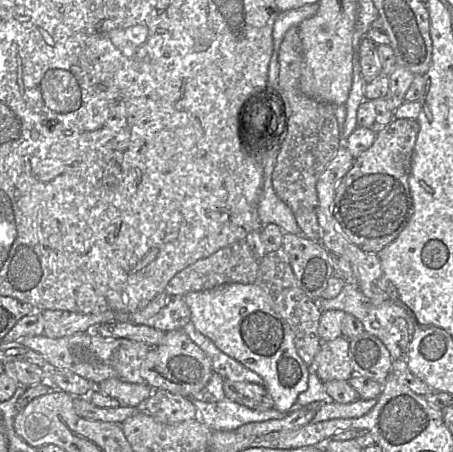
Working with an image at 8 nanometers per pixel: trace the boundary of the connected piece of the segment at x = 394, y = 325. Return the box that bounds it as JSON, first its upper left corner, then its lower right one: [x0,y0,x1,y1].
[313,284,414,360]

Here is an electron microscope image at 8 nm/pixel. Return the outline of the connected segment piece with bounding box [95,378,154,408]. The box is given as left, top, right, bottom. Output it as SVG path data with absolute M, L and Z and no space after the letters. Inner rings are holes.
M115 378L106 379L95 385L95 387L99 392L115 398L120 406L138 408L141 408L142 403L154 392L154 389L146 383L134 384Z

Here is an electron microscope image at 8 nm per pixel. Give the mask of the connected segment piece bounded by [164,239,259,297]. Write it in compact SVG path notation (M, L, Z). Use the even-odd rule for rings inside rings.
M245 239L230 244L210 256L200 259L178 272L167 284L164 292L170 296L217 288L225 284L253 284L256 282L259 260L251 253Z

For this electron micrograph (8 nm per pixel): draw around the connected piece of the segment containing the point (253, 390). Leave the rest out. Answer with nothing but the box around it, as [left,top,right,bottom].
[223,379,274,410]

